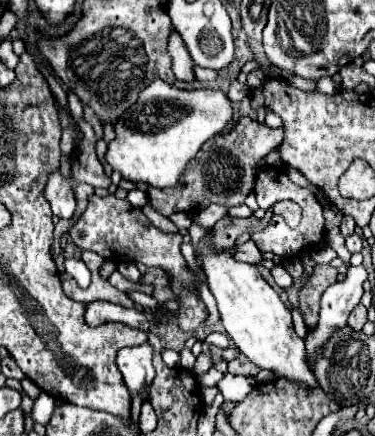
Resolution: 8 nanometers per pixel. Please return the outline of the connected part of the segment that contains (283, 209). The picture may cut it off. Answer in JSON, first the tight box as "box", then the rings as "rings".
{"box":[270,201,300,227],"rings":[[[282,201],[270,209],[270,213],[278,213],[286,219],[288,227],[296,227],[300,223],[300,207],[294,201]]]}

